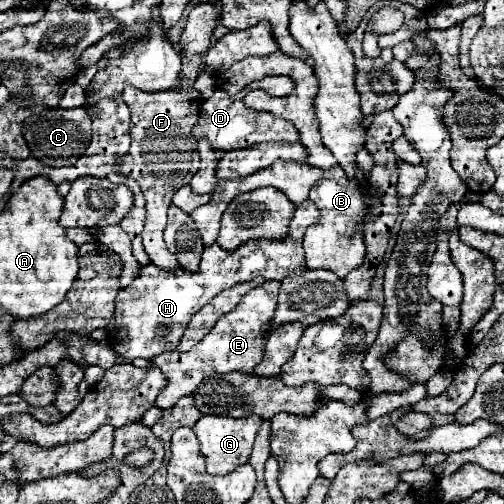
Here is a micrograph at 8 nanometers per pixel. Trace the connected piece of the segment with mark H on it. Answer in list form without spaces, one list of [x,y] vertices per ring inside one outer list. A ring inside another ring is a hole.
[[[304,200],[296,206],[288,226],[288,236],[284,240],[248,240],[234,252],[226,252],[218,244],[212,244],[204,248],[200,270],[194,274],[184,272],[182,268],[162,270],[154,264],[144,266],[134,282],[120,288],[116,296],[114,326],[108,332],[112,348],[128,360],[150,360],[162,352],[174,350],[190,316],[208,304],[208,300],[212,300],[218,292],[232,288],[236,282],[254,280],[256,276],[264,276],[266,280],[282,280],[288,274],[300,274],[306,268],[302,238],[306,228],[316,222],[316,216],[320,216],[320,210],[312,204],[312,200]]]

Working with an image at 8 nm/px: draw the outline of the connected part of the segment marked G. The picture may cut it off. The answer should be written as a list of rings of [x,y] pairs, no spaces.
[[[252,414],[246,418],[228,418],[228,416],[202,416],[194,424],[194,434],[198,436],[200,442],[200,452],[206,456],[206,468],[208,474],[212,476],[224,476],[230,474],[234,468],[242,466],[248,462],[252,444],[256,440],[256,434],[260,430],[262,418]]]

